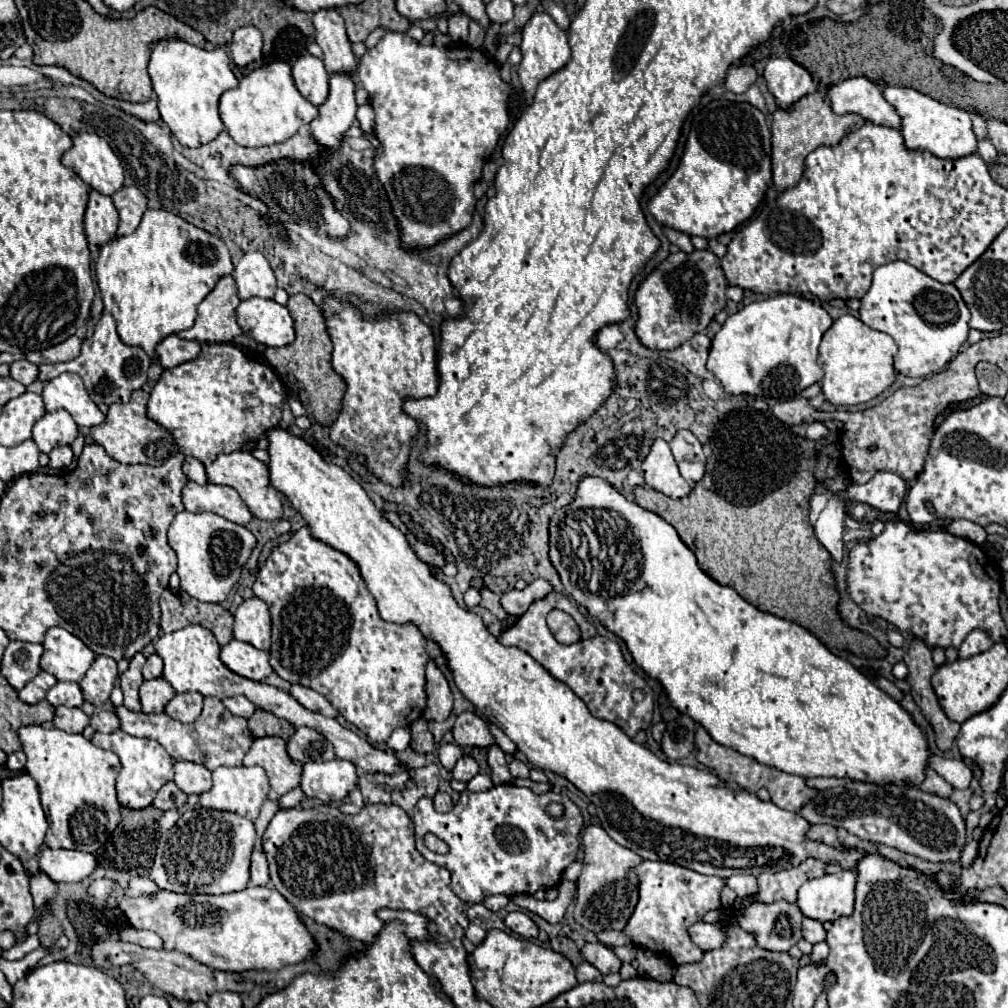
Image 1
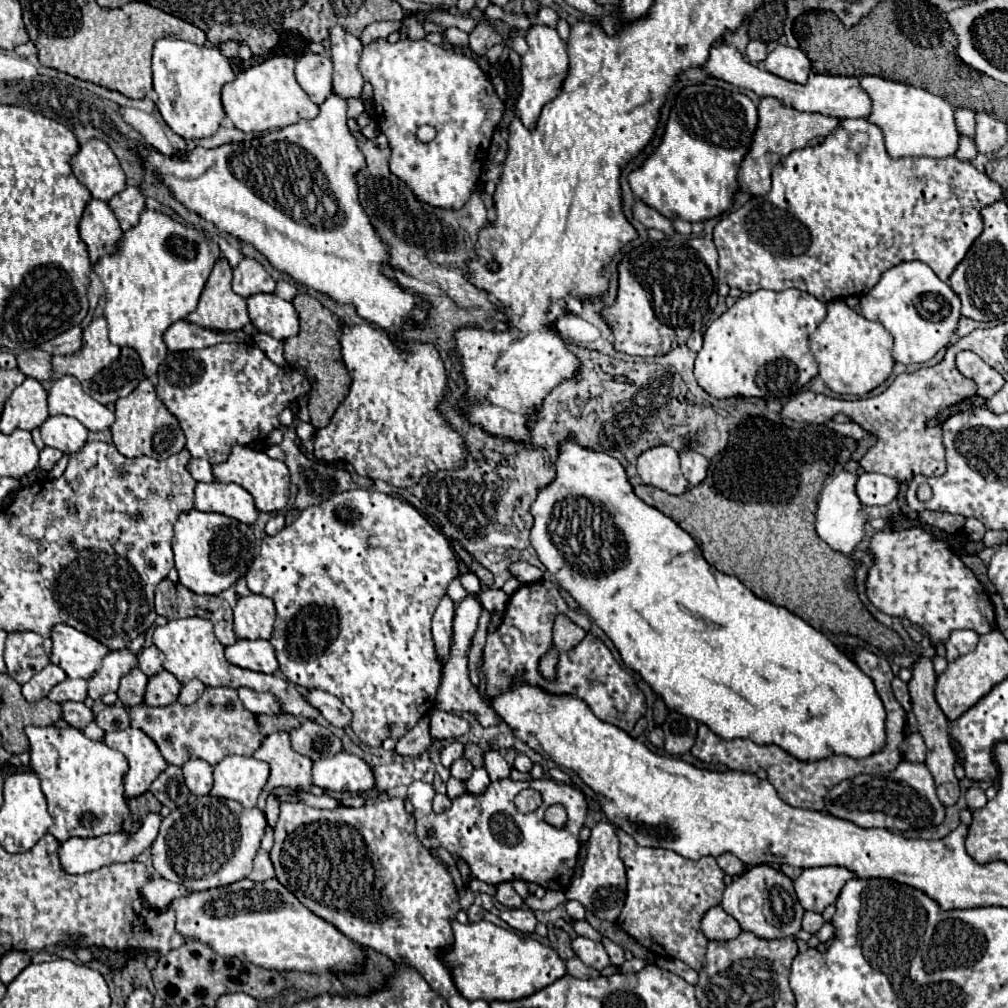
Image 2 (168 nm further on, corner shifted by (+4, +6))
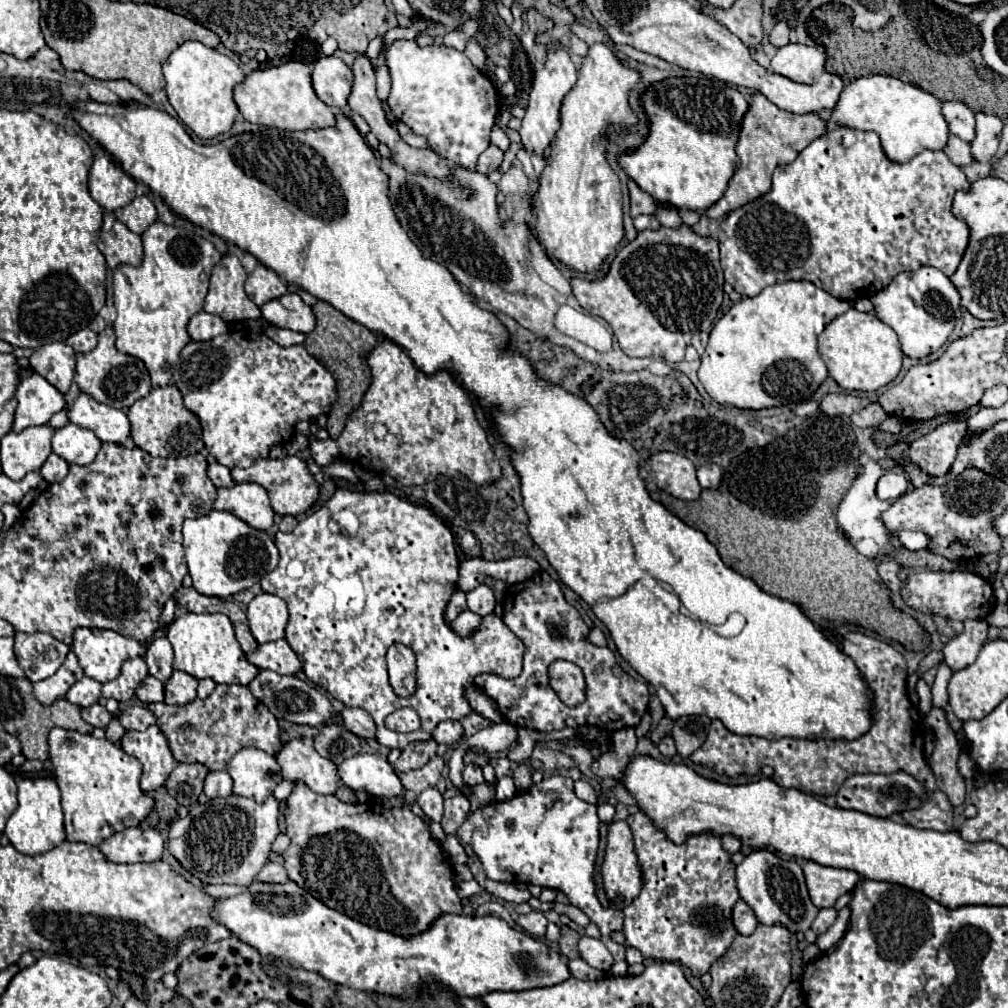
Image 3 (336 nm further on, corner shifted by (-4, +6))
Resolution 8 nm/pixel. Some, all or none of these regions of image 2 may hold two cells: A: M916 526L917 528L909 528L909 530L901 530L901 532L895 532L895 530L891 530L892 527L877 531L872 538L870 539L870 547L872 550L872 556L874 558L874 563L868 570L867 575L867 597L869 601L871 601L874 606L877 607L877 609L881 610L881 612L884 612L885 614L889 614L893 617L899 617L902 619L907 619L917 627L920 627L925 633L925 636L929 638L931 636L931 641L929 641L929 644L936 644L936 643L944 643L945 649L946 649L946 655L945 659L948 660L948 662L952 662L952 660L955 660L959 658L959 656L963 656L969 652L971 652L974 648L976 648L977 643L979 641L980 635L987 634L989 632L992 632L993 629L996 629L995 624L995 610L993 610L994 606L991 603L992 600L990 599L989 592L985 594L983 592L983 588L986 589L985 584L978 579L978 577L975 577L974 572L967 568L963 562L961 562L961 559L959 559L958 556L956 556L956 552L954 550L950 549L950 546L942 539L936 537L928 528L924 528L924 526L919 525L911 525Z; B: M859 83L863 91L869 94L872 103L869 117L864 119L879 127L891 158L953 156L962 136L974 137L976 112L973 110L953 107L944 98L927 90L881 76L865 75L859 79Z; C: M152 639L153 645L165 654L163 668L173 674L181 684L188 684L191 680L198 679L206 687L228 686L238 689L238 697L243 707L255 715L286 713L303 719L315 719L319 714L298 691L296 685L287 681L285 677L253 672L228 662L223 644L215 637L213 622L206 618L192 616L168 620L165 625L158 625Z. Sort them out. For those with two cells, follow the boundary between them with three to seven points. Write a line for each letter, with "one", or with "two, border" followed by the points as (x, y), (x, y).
A: two, border (979, 635), (972, 629), (955, 629), (943, 642)
B: two, border (954, 107), (953, 116), (955, 118), (956, 131), (961, 136)
C: two, border (238, 689), (243, 686), (259, 692), (271, 692), (281, 702), (283, 712)

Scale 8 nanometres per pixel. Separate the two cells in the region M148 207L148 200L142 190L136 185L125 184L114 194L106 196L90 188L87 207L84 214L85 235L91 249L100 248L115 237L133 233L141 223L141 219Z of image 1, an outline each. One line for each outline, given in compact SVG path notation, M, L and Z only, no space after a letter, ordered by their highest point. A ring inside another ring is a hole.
M125 184L121 189L111 195L113 205L118 210L119 225L116 237L133 233L141 223L141 219L148 207L148 200L142 190L136 185Z
M90 188L84 214L85 235L91 249L100 248L114 240L119 225L119 214L113 200Z

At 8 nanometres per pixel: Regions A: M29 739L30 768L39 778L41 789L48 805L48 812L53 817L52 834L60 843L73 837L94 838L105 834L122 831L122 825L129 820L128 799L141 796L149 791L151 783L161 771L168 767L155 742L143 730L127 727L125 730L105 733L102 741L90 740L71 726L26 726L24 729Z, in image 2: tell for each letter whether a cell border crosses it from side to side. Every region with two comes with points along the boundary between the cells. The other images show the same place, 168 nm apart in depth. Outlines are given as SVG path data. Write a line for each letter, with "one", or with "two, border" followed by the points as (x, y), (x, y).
A: two, border (101, 741), (116, 749), (127, 760), (128, 767), (123, 776), (123, 793), (127, 799)

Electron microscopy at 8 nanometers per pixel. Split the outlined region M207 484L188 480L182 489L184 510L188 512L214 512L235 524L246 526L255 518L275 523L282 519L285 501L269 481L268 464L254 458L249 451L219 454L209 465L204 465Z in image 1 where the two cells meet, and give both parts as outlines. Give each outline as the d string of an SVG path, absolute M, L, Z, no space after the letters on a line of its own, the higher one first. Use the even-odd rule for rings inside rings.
M249 451L219 454L211 464L204 465L204 467L207 480L213 484L231 486L231 488L235 489L255 518L260 518L273 524L282 519L282 505L285 499L270 484L268 464L264 464L254 458Z
M188 480L182 489L182 502L188 512L214 512L243 526L254 518L235 489L209 481L201 485Z

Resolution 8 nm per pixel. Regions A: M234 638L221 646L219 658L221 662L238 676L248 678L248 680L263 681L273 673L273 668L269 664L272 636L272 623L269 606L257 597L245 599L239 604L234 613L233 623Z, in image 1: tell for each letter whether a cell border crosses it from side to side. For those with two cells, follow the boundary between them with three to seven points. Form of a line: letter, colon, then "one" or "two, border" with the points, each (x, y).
A: two, border (234, 638), (246, 641), (258, 649), (263, 649), (267, 652)

